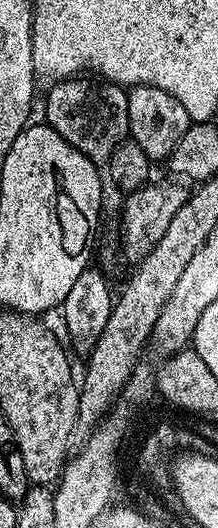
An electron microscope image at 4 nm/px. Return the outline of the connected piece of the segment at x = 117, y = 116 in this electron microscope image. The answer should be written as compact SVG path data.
M68 77L53 84L47 90L44 121L74 149L102 167L129 136L128 91L121 84L109 81L96 84L86 79L89 78Z

